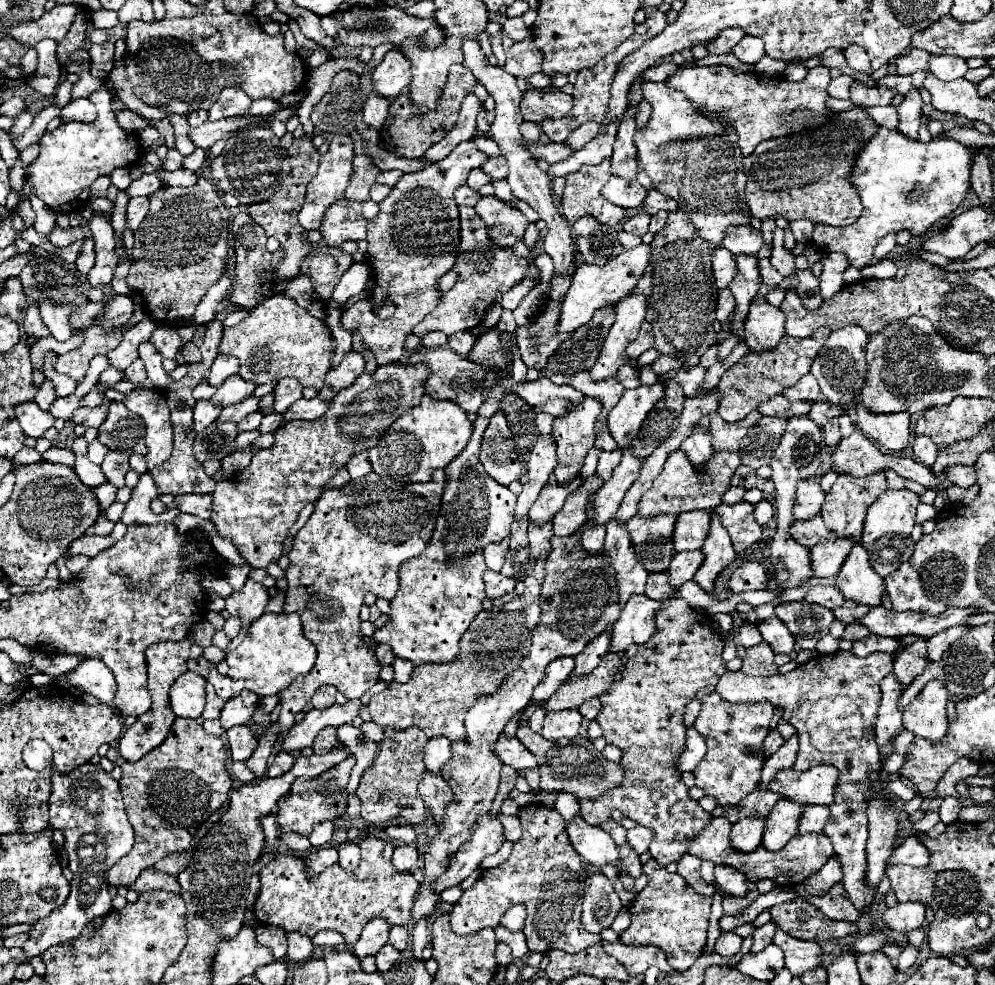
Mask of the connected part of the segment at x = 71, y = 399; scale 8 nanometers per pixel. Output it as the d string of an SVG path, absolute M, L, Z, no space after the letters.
M70 394L70 396L64 396L64 398L56 398L48 412L54 416L54 418L62 418L62 420L70 420L70 416L74 414L74 410L80 408L80 398L82 396L76 396L76 394Z

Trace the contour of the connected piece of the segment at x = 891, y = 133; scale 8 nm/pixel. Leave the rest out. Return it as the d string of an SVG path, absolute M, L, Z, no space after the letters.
M880 128L880 132L868 142L868 146L860 150L860 156L858 156L856 168L854 168L854 176L852 176L852 182L858 188L858 194L864 204L862 216L854 224L844 226L844 228L836 228L836 226L823 223L814 224L812 244L824 254L830 254L830 252L846 254L850 260L850 268L844 272L844 282L846 284L856 282L858 278L862 278L860 270L870 264L874 246L880 242L880 238L884 238L890 232L900 232L900 230L908 230L912 236L926 236L926 232L940 218L948 218L964 202L964 198L972 186L970 184L972 162L974 162L972 148L968 148L956 140L936 138L936 140L930 140L928 144L924 144L918 140L908 140L898 130Z

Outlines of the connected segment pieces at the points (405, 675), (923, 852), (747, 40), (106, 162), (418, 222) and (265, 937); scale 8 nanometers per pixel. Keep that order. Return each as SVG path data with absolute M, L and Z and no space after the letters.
M398 658L392 666L394 666L394 682L402 682L402 684L410 680L410 676L412 676L412 672L416 668L412 662L402 660L402 658Z
M908 836L902 846L894 848L894 852L888 858L888 866L892 864L910 864L910 866L926 866L930 860L930 854L924 844L920 844L914 836Z
M744 36L732 50L732 54L744 64L756 64L764 56L764 42L760 38Z
M109 82L93 92L89 100L98 105L98 118L90 124L64 122L40 138L40 156L30 166L32 176L22 190L24 196L34 188L36 196L54 212L78 212L90 200L90 186L100 176L110 176L112 170L132 166L140 158L140 144L136 136L122 130L110 107L112 93Z
M458 144L440 164L404 174L390 196L380 202L378 216L368 222L368 268L378 280L374 302L378 306L396 304L396 312L392 318L382 320L372 312L370 302L362 300L342 312L342 324L352 334L362 334L378 364L400 362L406 336L440 302L442 292L436 290L436 282L452 268L460 246L460 220L454 190L466 184L470 170L482 168L486 160L488 156L480 152L476 144Z
M258 924L254 928L254 934L256 934L256 942L260 946L266 946L276 960L286 956L286 932L284 932L284 928Z

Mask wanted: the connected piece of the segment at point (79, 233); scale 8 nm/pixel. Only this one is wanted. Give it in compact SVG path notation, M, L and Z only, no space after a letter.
M54 224L48 240L58 246L58 248L64 248L76 240L84 240L84 230L82 228L60 228L58 224Z

